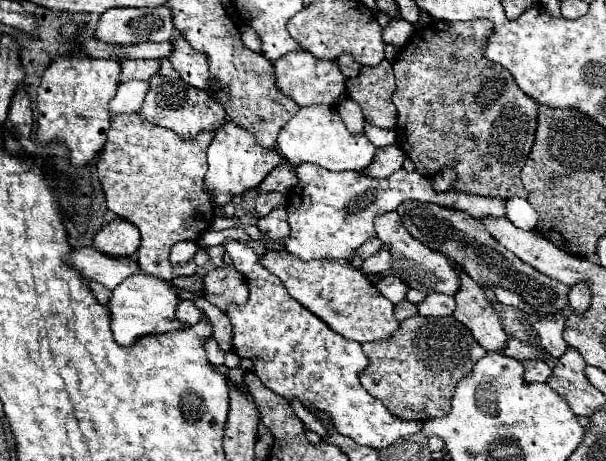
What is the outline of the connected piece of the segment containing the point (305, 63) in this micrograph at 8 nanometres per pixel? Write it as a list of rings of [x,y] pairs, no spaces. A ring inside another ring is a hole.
[[[289,52],[275,64],[275,81],[278,90],[293,98],[299,107],[312,104],[339,104],[343,98],[345,76],[339,70],[337,60],[319,60],[309,52]]]

